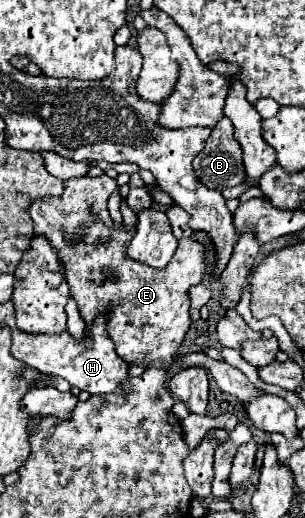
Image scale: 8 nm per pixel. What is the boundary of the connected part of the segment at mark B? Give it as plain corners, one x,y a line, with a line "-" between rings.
227,116
223,120
219,120
217,128
211,132
211,136
205,142
205,148
195,156
193,170
199,178
199,182
205,184
207,188
223,190
223,188
237,186
243,182
245,168
243,168
243,160
241,160
241,146
233,138
233,124
227,120

